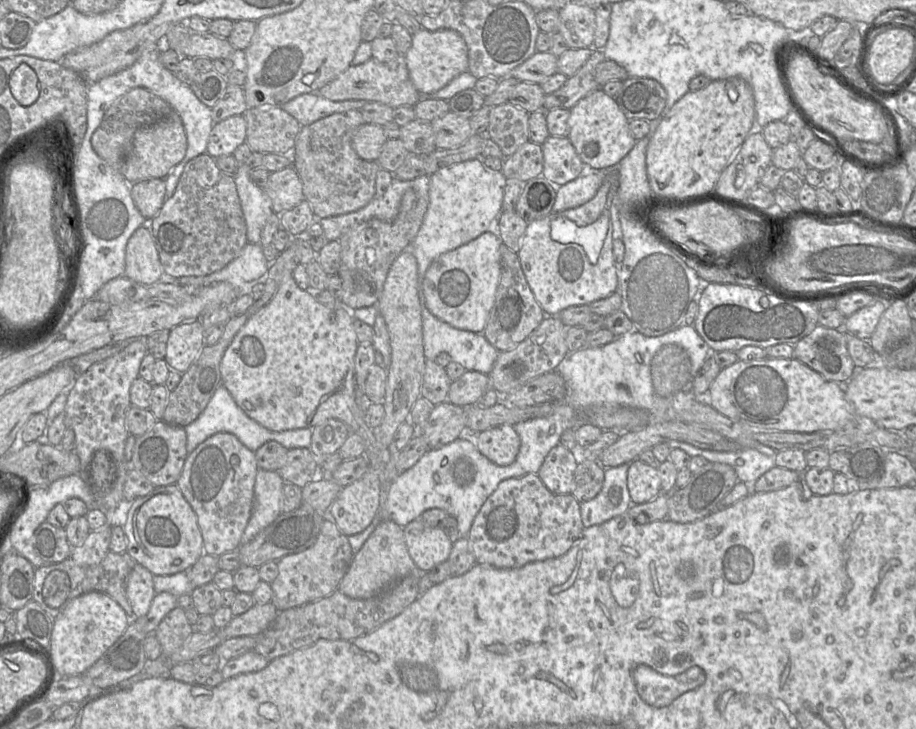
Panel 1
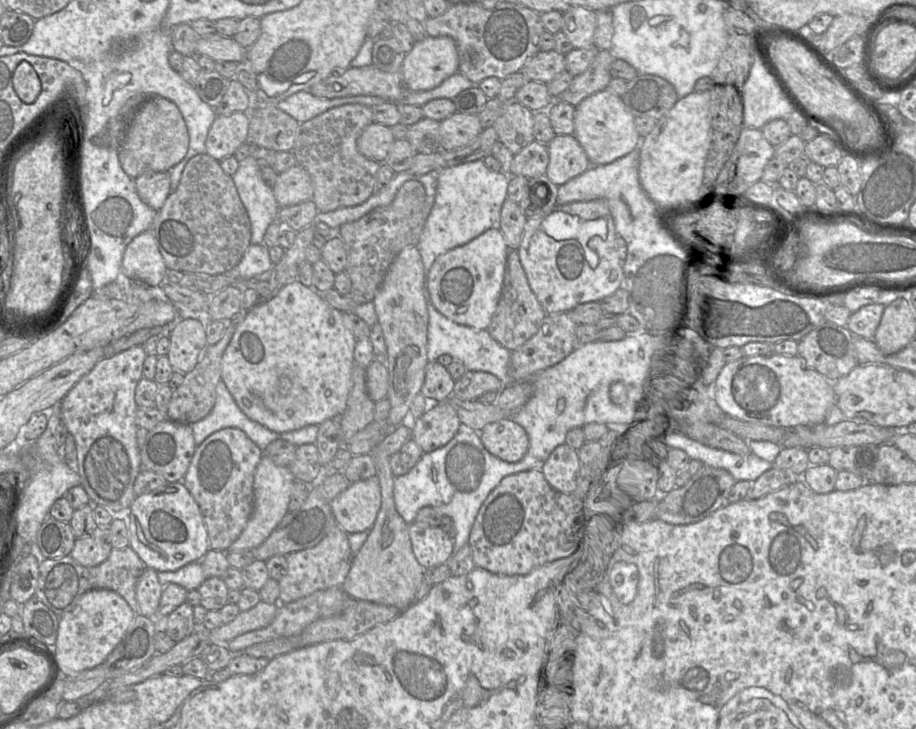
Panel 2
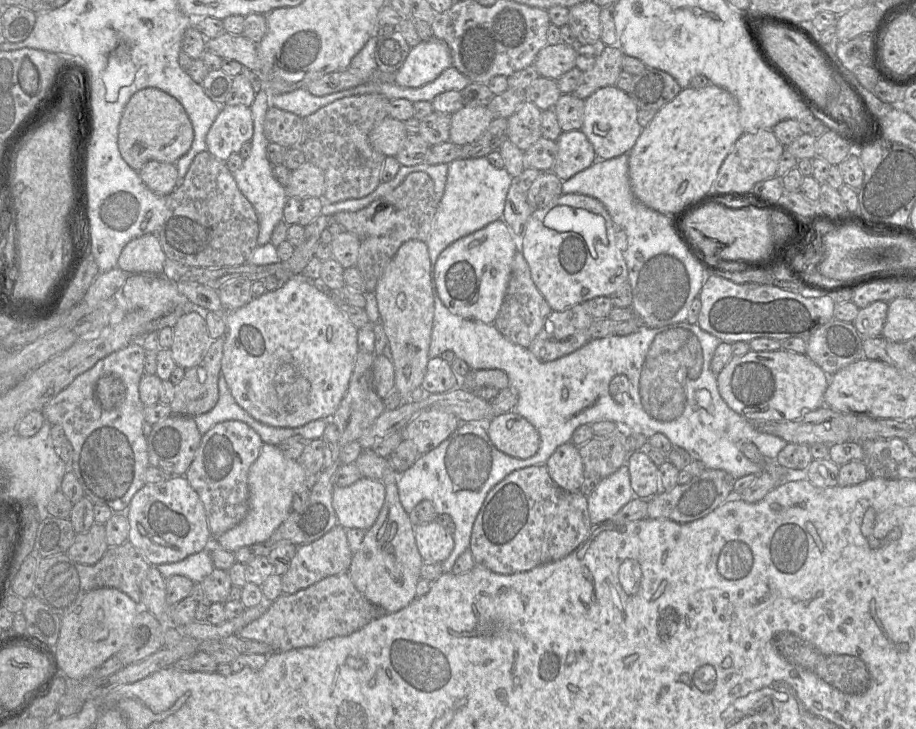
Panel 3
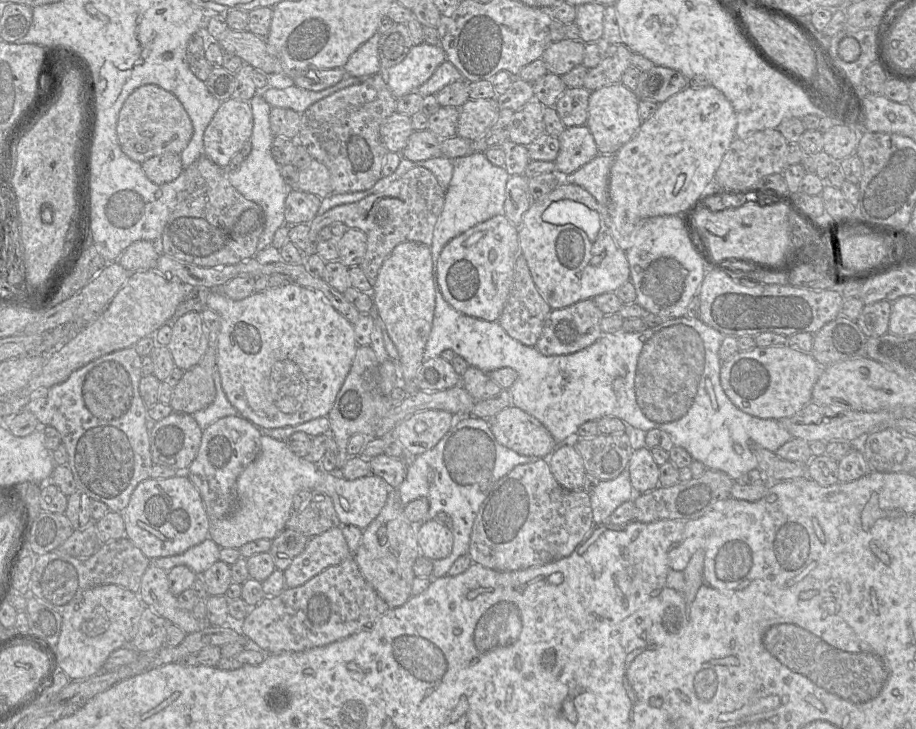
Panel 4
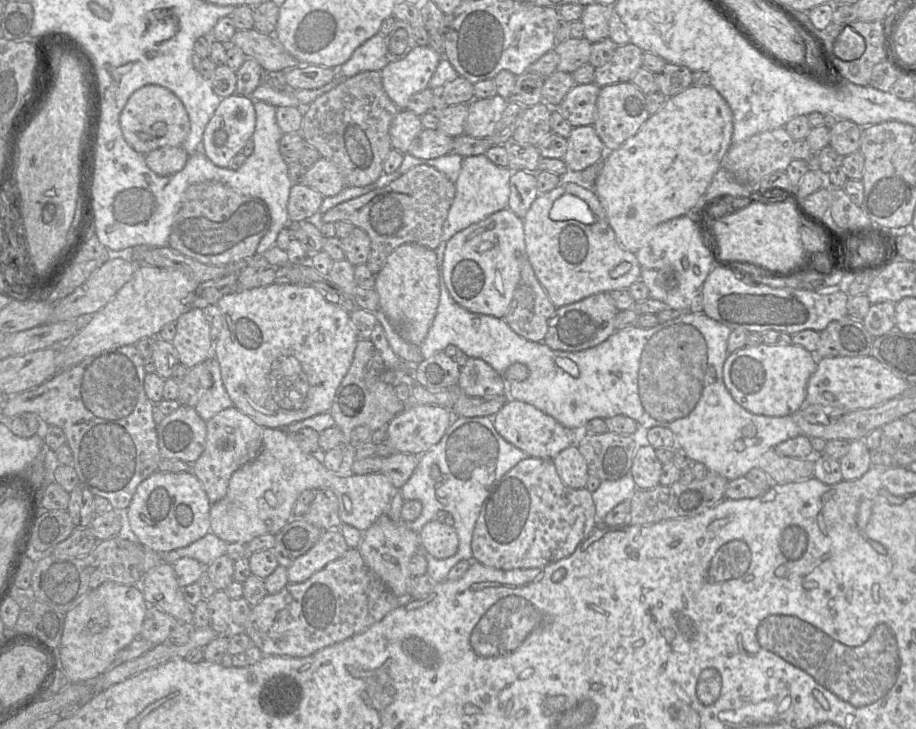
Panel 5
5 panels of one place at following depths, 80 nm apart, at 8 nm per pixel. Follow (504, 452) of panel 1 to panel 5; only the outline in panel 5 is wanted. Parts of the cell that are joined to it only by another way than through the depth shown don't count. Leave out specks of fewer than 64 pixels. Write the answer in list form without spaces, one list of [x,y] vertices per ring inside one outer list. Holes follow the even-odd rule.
[[[508,399],[493,416],[493,424],[506,441],[535,458],[554,459],[562,450],[576,445],[581,435],[581,431],[563,426],[533,405],[514,399]]]

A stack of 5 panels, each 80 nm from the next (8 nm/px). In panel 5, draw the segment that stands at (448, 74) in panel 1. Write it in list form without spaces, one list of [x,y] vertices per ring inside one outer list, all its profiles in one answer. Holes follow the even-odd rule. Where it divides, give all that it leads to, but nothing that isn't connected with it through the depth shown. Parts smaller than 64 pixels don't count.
[[[417,45],[405,58],[389,62],[381,70],[384,90],[400,110],[406,109],[414,94],[428,87],[441,58],[429,45]]]

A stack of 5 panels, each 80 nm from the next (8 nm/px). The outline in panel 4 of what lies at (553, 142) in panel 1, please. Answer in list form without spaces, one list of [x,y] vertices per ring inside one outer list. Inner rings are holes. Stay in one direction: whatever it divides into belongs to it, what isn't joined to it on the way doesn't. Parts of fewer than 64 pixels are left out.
[[[586,124],[568,127],[559,136],[560,150],[555,160],[556,171],[567,177],[598,154],[594,137]]]

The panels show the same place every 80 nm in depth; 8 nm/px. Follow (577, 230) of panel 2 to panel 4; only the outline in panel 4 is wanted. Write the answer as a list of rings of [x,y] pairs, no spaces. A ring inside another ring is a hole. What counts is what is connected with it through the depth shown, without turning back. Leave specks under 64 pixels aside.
[[[570,199],[553,202],[544,212],[543,220],[556,225],[573,224],[585,231],[592,242],[596,241],[600,230],[598,212]]]

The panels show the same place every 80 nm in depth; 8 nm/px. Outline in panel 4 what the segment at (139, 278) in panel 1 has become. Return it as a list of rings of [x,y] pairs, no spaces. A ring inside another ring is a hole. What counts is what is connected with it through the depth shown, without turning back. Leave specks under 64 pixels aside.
[[[138,240],[128,246],[116,261],[130,272],[155,270],[161,254],[157,243]]]

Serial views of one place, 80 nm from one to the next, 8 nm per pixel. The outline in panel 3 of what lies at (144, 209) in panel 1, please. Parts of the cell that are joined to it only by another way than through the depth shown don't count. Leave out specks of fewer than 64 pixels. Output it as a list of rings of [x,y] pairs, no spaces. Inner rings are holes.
[[[149,161],[140,169],[139,175],[145,185],[159,196],[168,196],[180,185],[174,163]]]

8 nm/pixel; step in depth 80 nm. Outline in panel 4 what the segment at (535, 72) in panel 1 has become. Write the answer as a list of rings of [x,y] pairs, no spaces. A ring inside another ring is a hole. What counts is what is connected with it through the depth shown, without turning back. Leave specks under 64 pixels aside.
[[[563,39],[552,42],[541,59],[545,62],[549,73],[562,76],[582,64],[585,45],[581,40]]]

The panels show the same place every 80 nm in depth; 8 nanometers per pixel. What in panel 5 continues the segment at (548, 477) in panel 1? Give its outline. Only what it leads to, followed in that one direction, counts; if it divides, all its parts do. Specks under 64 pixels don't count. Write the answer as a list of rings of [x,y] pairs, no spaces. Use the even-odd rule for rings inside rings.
[[[570,445],[554,459],[556,470],[562,481],[573,489],[586,486],[589,470],[585,458],[577,445]]]

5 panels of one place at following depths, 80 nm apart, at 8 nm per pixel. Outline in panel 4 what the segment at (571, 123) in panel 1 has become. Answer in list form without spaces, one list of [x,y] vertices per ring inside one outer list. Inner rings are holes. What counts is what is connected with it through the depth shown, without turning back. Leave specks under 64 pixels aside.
[[[622,83],[610,84],[591,92],[586,126],[594,137],[599,154],[615,155],[631,140],[642,124],[638,113],[639,103],[636,94]]]

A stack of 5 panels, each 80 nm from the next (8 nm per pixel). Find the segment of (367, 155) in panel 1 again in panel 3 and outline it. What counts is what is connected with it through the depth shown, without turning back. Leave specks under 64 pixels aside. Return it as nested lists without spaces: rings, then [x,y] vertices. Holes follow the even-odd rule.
[[[386,117],[369,133],[372,147],[386,157],[395,157],[408,133],[404,122]]]

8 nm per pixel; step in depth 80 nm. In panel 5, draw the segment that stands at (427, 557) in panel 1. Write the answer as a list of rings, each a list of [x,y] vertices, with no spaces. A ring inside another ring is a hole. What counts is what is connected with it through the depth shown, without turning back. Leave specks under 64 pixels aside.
[[[432,520],[419,533],[420,549],[437,559],[446,559],[458,551],[459,538],[454,526]]]

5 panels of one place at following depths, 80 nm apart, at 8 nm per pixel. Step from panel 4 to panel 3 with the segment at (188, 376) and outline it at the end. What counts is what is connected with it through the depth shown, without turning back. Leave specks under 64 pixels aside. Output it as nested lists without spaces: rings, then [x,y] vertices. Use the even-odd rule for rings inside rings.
[[[224,337],[212,341],[204,358],[186,369],[182,380],[175,385],[170,405],[172,414],[196,417],[215,407],[219,398],[218,381],[224,343]]]

